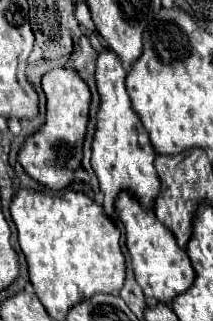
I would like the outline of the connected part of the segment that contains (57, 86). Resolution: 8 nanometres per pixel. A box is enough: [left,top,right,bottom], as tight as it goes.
[19,69,91,191]

